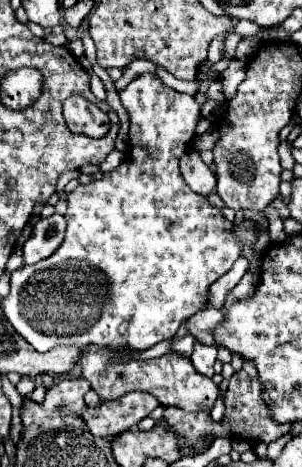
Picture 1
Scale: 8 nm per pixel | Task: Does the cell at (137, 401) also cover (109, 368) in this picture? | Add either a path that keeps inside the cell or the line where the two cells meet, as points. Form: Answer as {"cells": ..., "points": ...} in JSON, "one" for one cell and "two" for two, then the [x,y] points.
{"cells":"two","points":[[103,401],[118,400],[118,398],[123,398],[126,394],[138,391],[152,394],[152,396],[156,398],[156,400],[160,402],[161,405]]}

